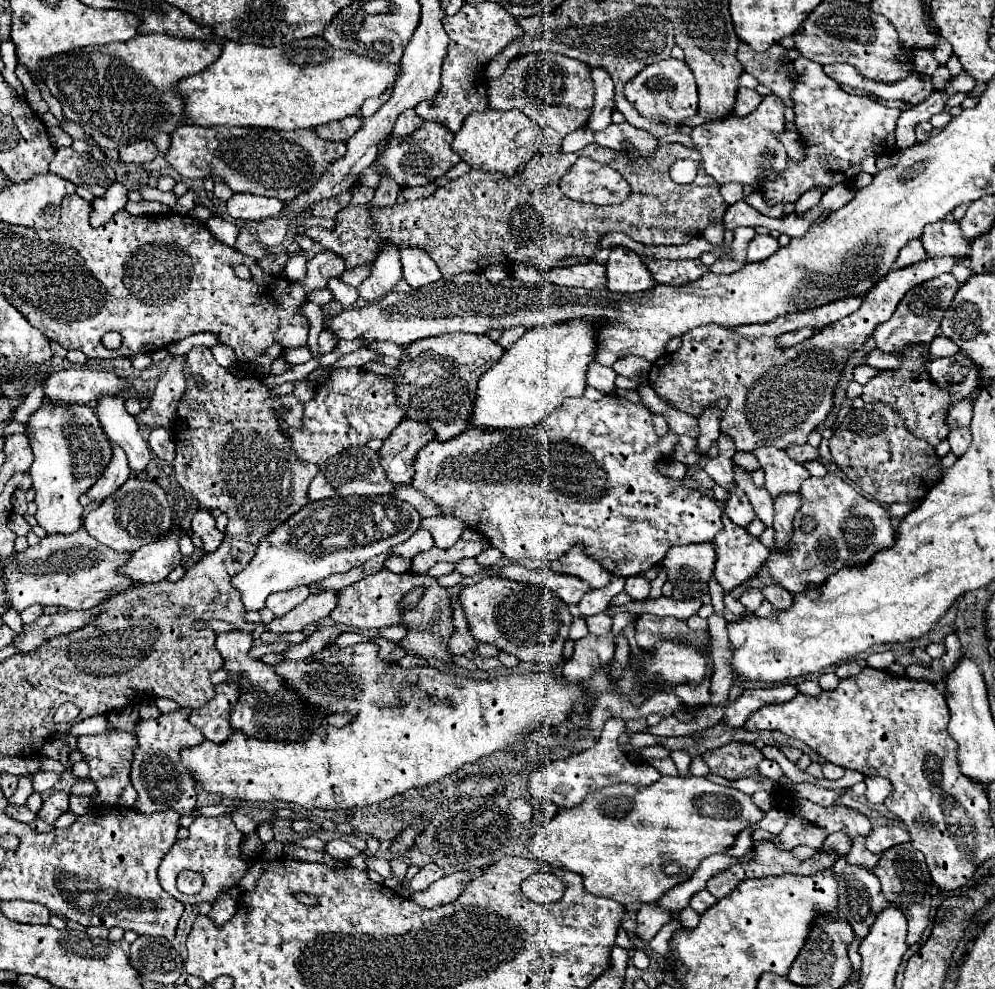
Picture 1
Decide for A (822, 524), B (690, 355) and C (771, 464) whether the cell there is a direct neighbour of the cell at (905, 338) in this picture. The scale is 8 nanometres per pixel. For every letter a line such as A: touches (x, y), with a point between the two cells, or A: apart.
A: apart
B: touches (905, 295)
C: apart

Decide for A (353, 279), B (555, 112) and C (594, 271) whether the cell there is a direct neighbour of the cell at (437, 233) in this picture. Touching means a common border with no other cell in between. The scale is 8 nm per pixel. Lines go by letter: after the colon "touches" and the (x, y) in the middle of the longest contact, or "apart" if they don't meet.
A: touches (358, 264)
B: touches (549, 152)
C: touches (553, 268)

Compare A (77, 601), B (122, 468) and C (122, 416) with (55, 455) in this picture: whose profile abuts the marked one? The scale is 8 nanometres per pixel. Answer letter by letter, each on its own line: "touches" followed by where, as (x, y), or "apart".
A: touches (65, 533)
B: touches (103, 471)
C: touches (101, 425)

